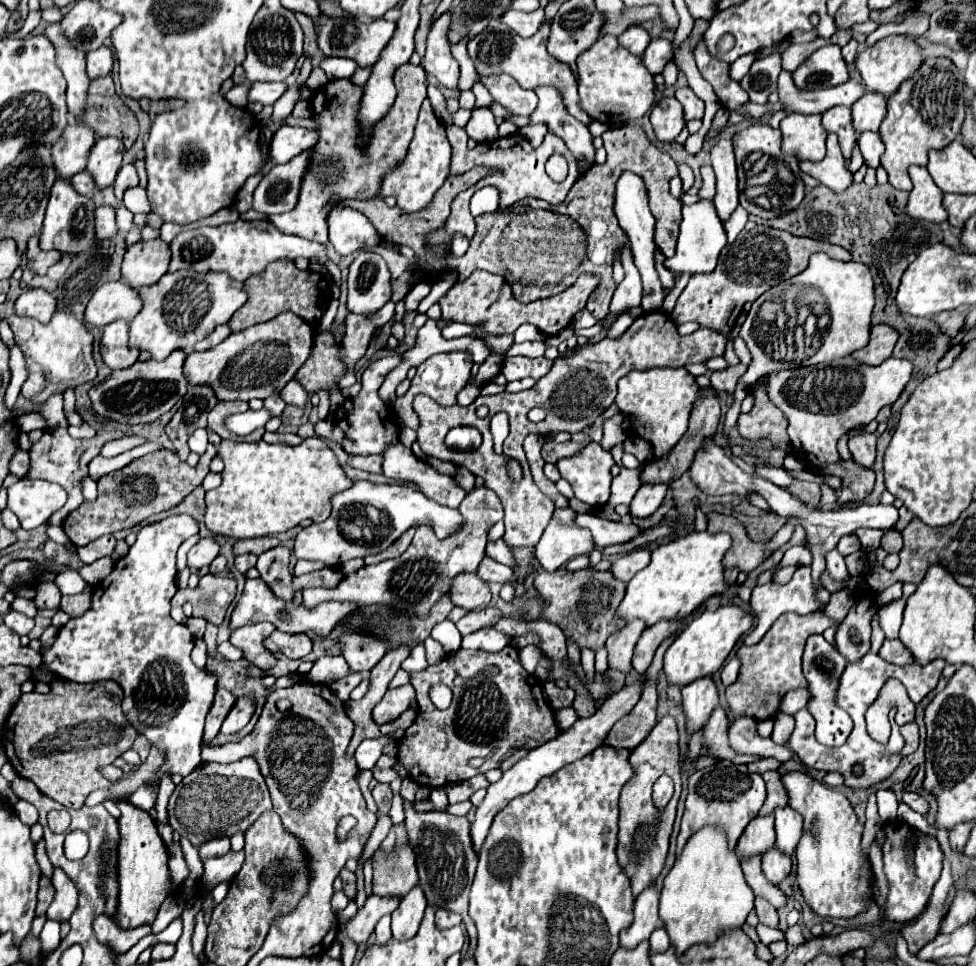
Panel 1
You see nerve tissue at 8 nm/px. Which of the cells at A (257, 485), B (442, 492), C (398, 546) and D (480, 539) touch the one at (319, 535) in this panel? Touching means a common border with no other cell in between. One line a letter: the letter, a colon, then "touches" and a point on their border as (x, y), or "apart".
A: touches (330, 503)
B: touches (425, 495)
C: touches (390, 544)
D: touches (450, 534)

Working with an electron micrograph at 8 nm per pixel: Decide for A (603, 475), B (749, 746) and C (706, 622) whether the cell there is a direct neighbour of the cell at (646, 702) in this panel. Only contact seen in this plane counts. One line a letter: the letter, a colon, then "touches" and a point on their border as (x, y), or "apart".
A: apart
B: apart
C: touches (667, 649)

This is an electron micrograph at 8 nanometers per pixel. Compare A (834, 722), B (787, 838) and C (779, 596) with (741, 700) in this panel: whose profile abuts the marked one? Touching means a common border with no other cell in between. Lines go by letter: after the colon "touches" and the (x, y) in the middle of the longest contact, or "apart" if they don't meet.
A: touches (802, 656)
B: apart
C: touches (776, 620)

